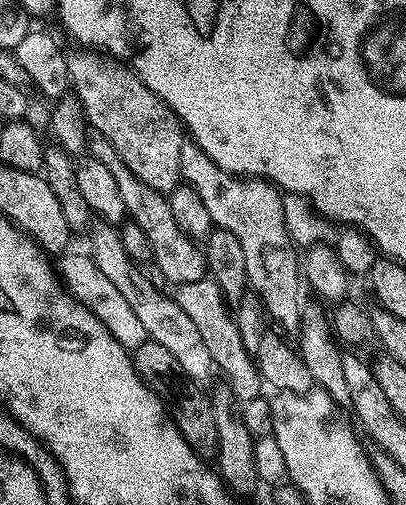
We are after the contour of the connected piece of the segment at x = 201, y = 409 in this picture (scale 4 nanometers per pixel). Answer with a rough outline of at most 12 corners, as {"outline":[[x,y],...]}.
{"outline":[[148,339],[135,372],[163,400],[188,445],[218,456],[217,421],[200,384]]}

